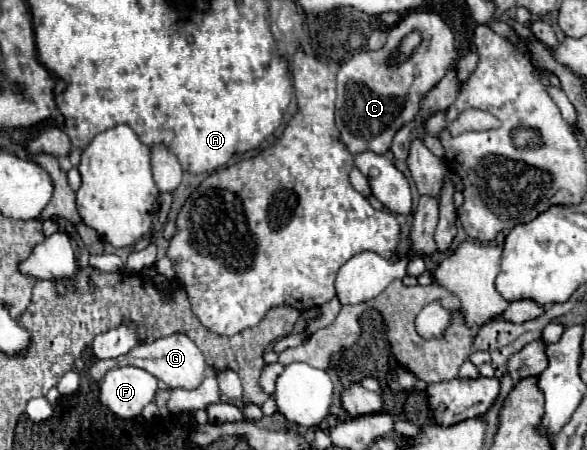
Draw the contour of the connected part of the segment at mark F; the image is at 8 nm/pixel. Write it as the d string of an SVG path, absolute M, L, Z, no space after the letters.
M116 367L100 385L100 401L118 417L132 419L154 401L158 379L140 367Z

